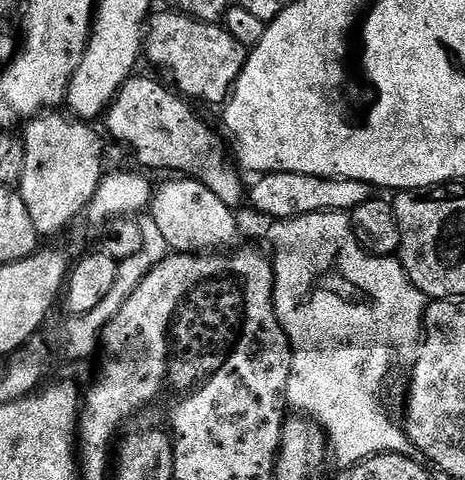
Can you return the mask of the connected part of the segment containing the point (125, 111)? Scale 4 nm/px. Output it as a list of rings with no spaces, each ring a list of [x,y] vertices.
[[[141,76],[129,78],[122,85],[120,92],[110,103],[110,108],[104,115],[107,130],[105,133],[107,135],[110,133],[120,145],[127,146],[147,166],[145,167],[147,171],[174,170],[170,172],[177,172],[187,178],[195,178],[196,181],[203,182],[220,200],[224,200],[224,204],[238,208],[241,202],[247,201],[248,186],[247,183],[242,183],[241,176],[243,175],[239,167],[231,161],[225,149],[221,150],[221,146],[224,146],[223,139],[221,137],[218,139],[214,135],[213,128],[193,110],[195,107],[183,95],[175,92],[169,85],[166,86],[161,86],[154,78],[141,78]]]

